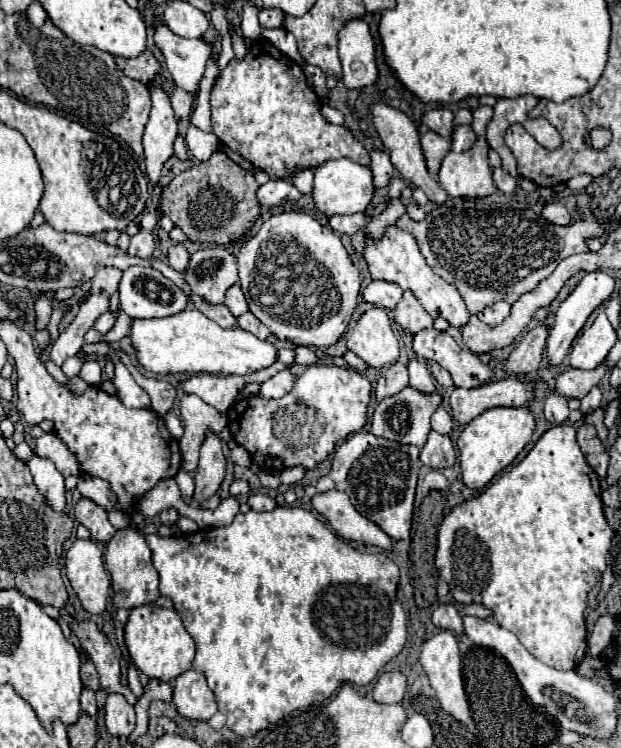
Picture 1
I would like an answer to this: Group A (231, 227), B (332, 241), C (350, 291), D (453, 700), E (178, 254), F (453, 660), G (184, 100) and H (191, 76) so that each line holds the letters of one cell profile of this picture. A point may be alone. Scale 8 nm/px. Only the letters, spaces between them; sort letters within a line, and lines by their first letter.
A
B C
D F
E
G
H

